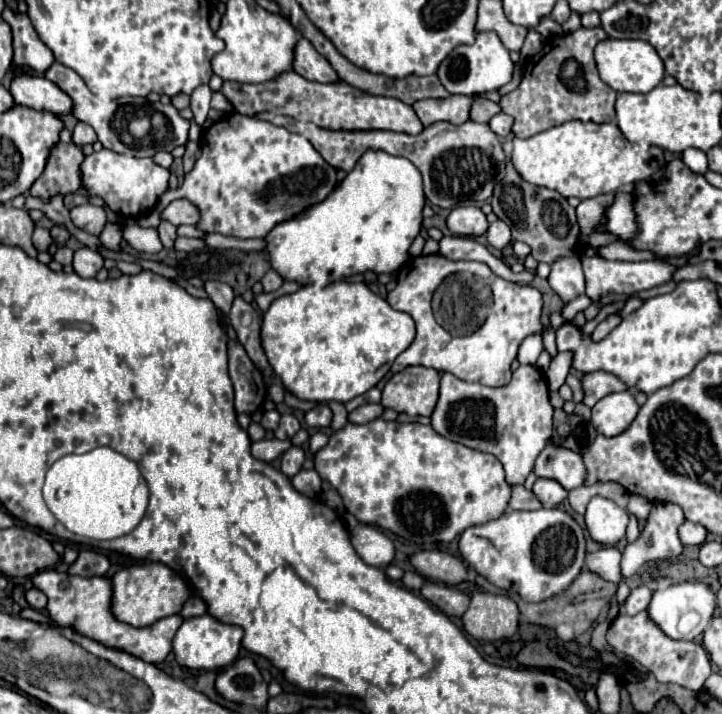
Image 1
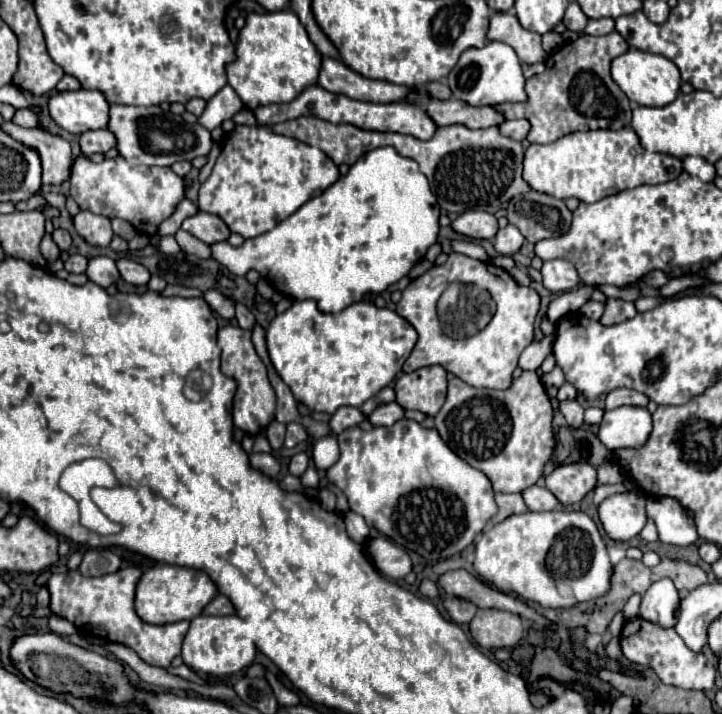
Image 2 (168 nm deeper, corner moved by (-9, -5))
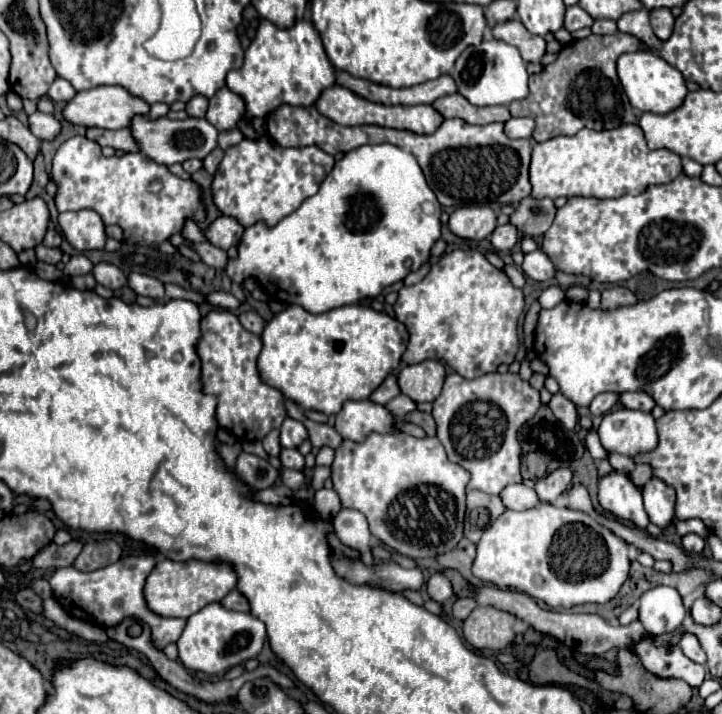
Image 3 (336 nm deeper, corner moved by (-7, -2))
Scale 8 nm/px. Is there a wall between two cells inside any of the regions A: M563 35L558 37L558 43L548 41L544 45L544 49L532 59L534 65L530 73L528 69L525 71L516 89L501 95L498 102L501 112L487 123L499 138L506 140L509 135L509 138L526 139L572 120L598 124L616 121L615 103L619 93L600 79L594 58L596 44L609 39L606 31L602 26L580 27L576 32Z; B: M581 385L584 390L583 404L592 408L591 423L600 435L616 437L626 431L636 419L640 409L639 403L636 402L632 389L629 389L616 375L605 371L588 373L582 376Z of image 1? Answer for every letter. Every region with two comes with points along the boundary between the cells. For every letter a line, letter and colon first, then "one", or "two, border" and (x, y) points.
A: two, border (501, 112), (509, 114), (513, 119), (511, 126), (512, 136)
B: two, border (629, 389), (610, 392), (593, 408)

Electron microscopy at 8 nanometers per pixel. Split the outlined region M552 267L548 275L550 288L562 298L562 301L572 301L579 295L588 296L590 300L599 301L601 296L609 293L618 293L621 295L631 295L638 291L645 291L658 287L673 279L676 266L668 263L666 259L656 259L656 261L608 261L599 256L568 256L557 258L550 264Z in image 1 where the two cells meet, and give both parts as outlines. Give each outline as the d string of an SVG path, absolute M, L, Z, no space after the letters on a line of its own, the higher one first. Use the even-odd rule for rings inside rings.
M578 255L557 258L550 267L552 270L547 281L562 301L572 301L579 295L585 295L585 277Z
M581 256L581 265L583 268L583 275L585 277L585 296L590 300L599 301L601 296L609 293L618 293L621 295L631 295L638 291L645 291L658 287L663 283L667 283L673 279L676 266L668 263L666 259L656 259L656 261L608 261L599 256L587 257Z

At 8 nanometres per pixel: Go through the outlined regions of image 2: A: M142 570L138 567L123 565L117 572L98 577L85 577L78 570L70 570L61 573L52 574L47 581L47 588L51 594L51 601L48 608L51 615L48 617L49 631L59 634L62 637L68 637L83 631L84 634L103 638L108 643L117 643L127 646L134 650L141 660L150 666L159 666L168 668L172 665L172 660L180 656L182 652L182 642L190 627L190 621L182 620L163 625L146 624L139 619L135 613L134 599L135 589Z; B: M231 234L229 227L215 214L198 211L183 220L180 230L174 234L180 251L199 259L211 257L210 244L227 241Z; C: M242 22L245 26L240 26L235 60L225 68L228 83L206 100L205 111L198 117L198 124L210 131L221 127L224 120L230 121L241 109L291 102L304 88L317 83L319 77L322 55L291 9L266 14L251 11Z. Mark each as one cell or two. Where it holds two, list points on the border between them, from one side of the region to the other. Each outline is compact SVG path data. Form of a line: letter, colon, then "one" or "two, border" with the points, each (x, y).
A: two, border (51, 615), (54, 613), (59, 617), (67, 619), (79, 630)
B: two, border (181, 229), (185, 229), (209, 245)
C: two, border (228, 82), (238, 95), (245, 107)

